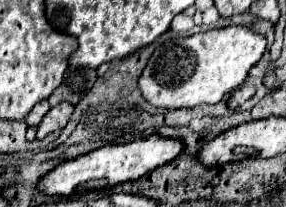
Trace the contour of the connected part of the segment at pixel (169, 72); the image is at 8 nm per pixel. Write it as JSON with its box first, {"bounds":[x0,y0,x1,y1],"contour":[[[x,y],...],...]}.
{"bounds":[138,25,266,109],"contour":[[[240,25],[212,29],[192,37],[176,37],[154,49],[146,69],[138,79],[138,89],[142,91],[142,97],[150,105],[162,109],[192,109],[198,105],[216,105],[224,95],[232,93],[238,85],[244,83],[248,71],[262,59],[264,49],[266,49],[266,39],[260,33],[254,33],[252,29]]]}

